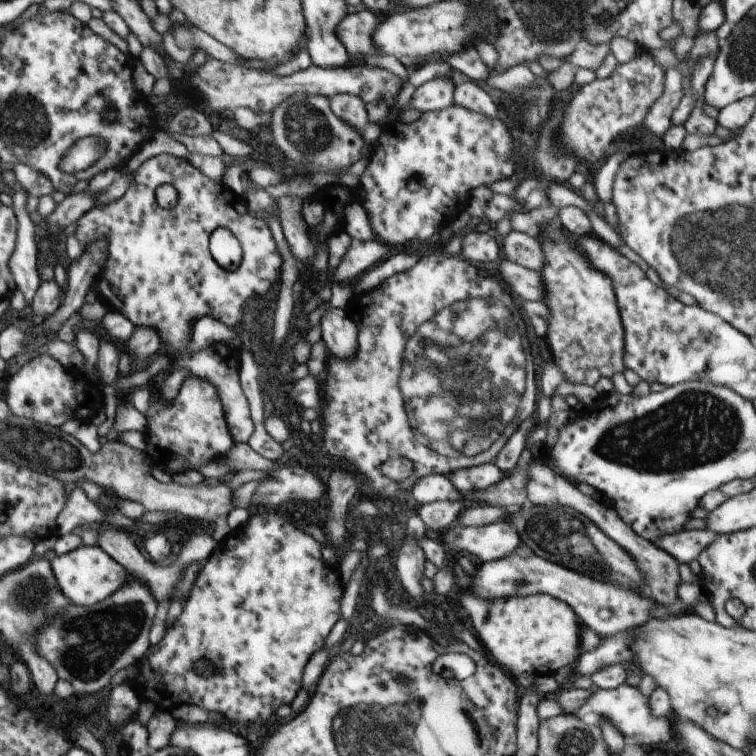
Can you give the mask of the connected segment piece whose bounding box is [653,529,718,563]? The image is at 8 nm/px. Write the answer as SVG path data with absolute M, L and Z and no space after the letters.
M686 530L672 534L672 536L658 538L653 542L658 548L662 548L681 563L689 563L696 560L708 546L712 546L718 540L718 534L714 530Z

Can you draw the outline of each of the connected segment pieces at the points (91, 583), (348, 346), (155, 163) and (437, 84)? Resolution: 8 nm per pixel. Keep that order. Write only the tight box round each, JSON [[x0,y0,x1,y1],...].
[[52,544,132,606],[320,308,356,358],[75,154,282,442],[410,77,456,112]]

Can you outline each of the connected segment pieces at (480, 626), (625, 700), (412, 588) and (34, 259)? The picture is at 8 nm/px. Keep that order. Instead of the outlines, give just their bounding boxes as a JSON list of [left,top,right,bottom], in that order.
[[458,590,578,678],[576,683,676,746],[396,514,427,604],[10,188,42,302]]

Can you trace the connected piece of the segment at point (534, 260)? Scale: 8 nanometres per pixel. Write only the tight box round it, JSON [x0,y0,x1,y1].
[502,231,544,271]

